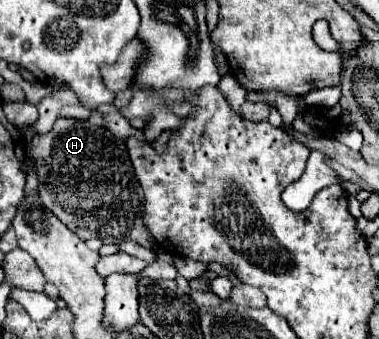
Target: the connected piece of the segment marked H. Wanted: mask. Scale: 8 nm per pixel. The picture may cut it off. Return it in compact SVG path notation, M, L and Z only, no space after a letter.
M57 119L47 135L35 135L27 143L27 155L35 161L41 203L83 241L97 237L105 245L137 241L155 247L143 225L143 189L133 173L125 139L115 139L105 127L93 127L89 121Z

